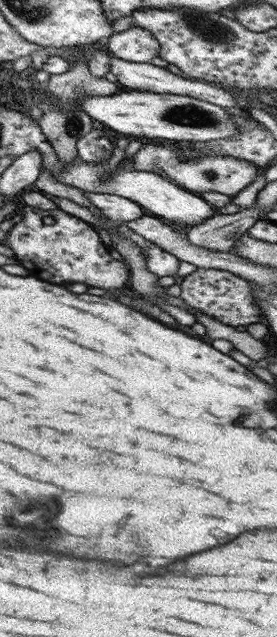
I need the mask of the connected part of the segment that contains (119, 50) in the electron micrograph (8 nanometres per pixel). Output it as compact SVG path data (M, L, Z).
M131 26L127 30L113 32L105 40L104 49L115 58L130 63L157 62L159 43L146 29Z

